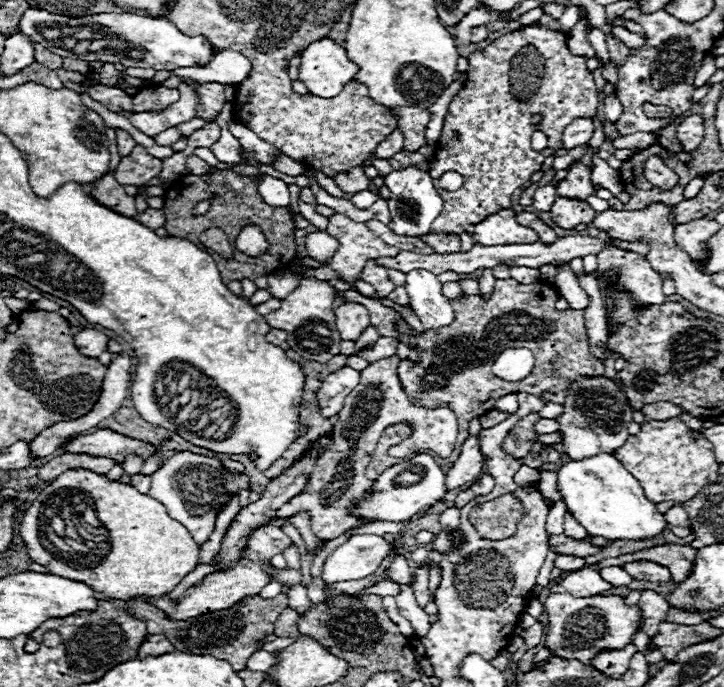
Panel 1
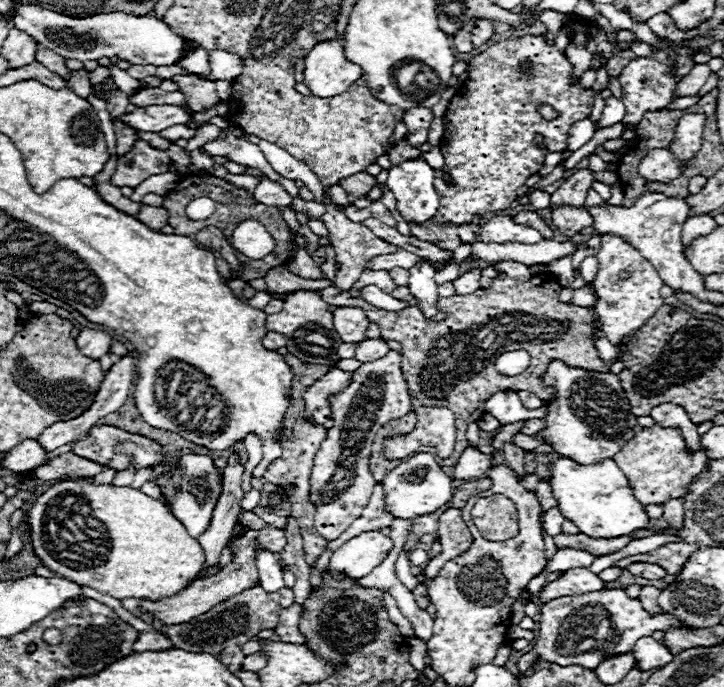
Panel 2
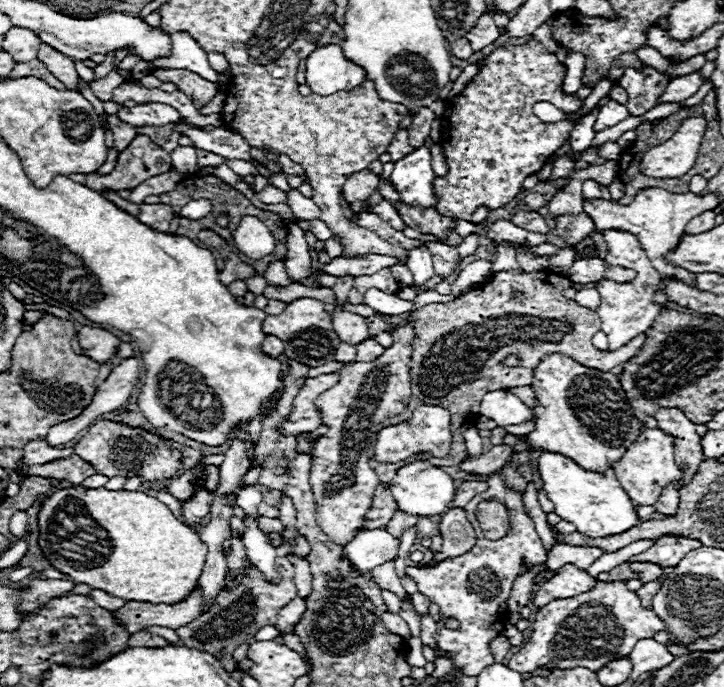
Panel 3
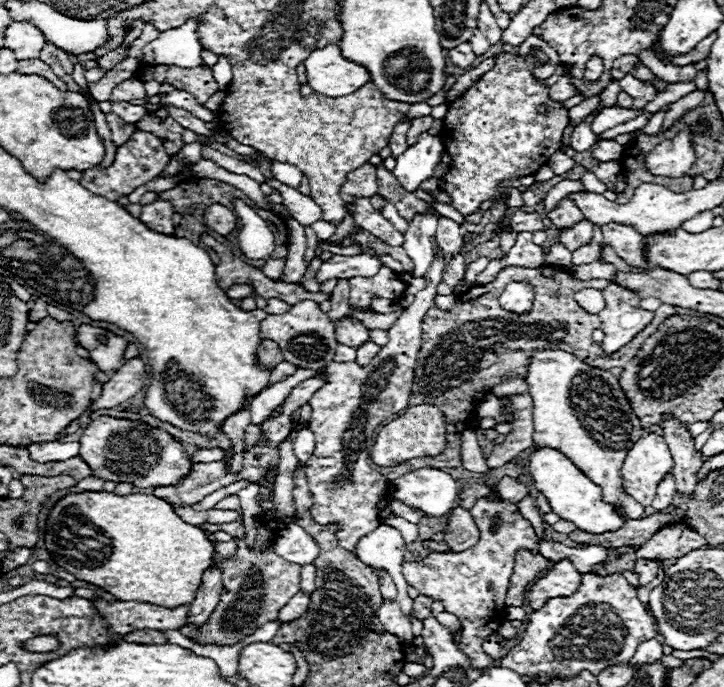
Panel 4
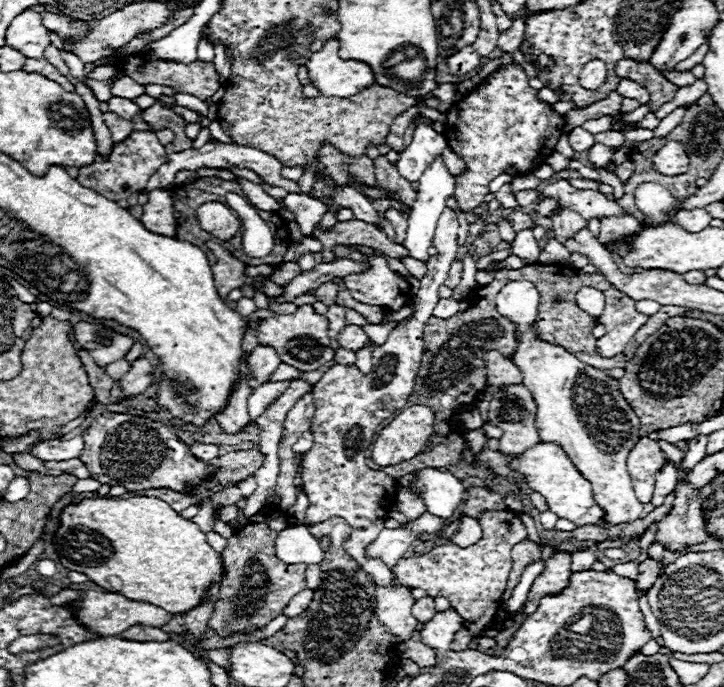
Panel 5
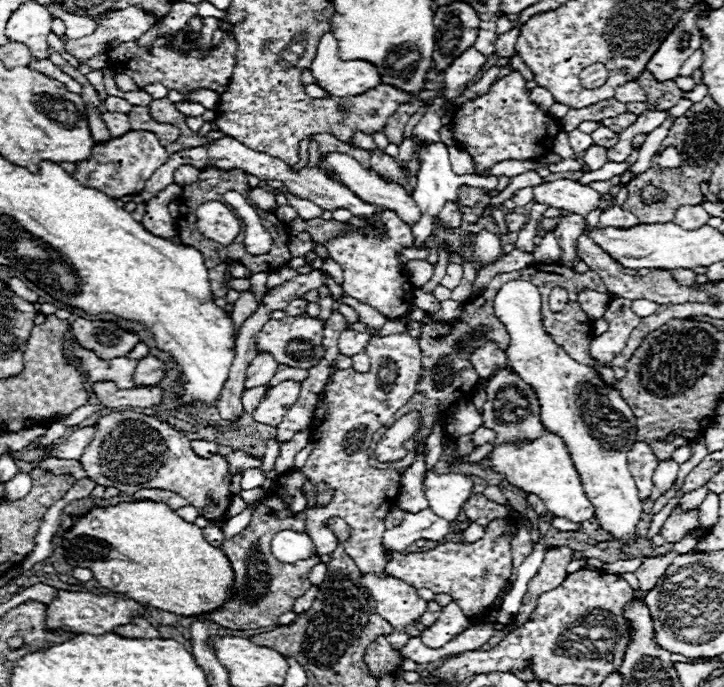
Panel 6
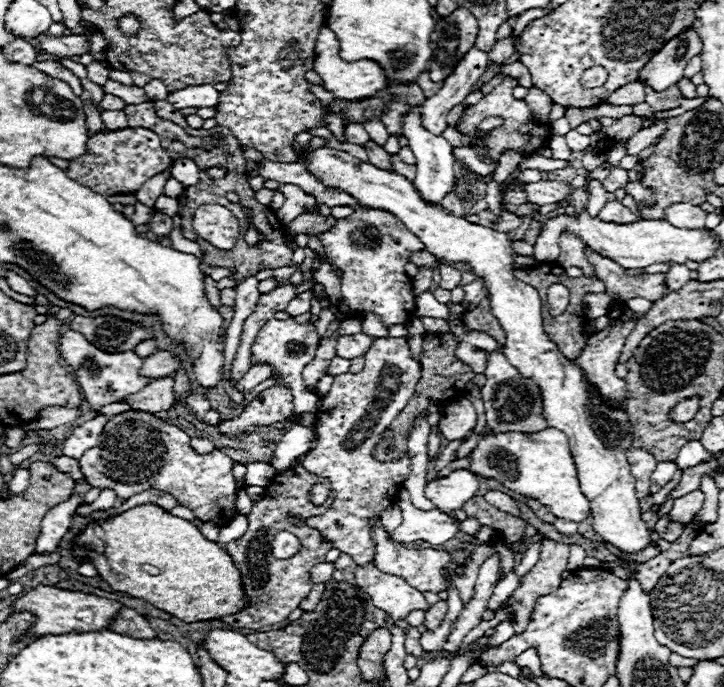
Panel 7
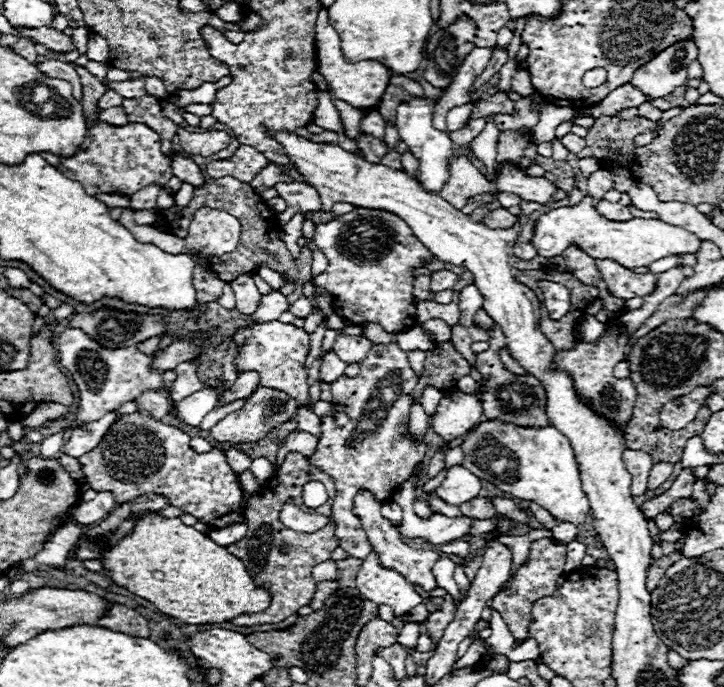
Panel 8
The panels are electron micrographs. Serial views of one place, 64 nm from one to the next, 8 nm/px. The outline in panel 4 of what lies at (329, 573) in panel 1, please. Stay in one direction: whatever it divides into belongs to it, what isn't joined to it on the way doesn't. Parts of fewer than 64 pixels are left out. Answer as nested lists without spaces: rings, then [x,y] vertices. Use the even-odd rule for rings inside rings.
[[[382,524],[380,528],[376,528],[372,534],[364,536],[358,542],[356,556],[364,564],[386,568],[392,574],[401,610],[404,615],[410,618],[414,636],[420,636],[423,624],[411,612],[413,600],[407,594],[408,584],[406,584],[406,580],[402,572],[400,572],[400,564],[404,560],[404,552],[406,552],[406,544],[404,544],[402,534],[396,528],[390,528],[390,526]]]

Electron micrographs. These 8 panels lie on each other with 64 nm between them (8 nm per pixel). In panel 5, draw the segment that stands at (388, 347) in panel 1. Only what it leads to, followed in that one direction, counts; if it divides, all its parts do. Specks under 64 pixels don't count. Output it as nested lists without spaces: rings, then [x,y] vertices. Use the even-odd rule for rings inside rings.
[[[364,346],[362,350],[358,350],[356,352],[356,368],[358,370],[362,370],[362,372],[368,372],[370,370],[370,358],[372,354],[370,354],[370,348],[368,346]]]

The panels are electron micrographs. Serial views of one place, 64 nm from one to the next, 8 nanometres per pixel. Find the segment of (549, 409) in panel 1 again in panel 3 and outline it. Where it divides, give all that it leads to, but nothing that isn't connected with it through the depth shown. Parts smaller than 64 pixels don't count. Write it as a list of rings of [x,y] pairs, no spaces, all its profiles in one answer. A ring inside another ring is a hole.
[[[506,390],[488,392],[482,398],[480,414],[486,416],[486,418],[492,418],[498,426],[520,424],[524,420],[532,420],[534,418],[534,410],[526,408],[518,396],[506,392]]]

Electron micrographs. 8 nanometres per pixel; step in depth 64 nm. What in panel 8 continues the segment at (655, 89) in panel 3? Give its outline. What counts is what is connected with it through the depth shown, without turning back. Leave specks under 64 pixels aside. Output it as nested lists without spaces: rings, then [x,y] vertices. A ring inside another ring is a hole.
[[[624,84],[616,90],[612,90],[600,104],[583,108],[584,116],[600,118],[600,116],[612,116],[614,112],[620,112],[624,108],[638,108],[642,102],[646,102],[644,94],[640,94],[632,84]]]

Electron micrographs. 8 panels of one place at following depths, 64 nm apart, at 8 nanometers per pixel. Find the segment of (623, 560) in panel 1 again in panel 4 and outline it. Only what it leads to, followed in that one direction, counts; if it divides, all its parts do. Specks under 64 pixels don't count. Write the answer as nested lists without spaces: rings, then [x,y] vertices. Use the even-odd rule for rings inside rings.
[[[672,522],[660,528],[660,532],[656,532],[652,540],[642,544],[636,556],[638,558],[680,558],[688,554],[692,548],[702,548],[704,544],[706,540],[696,530],[692,530],[686,522]]]

